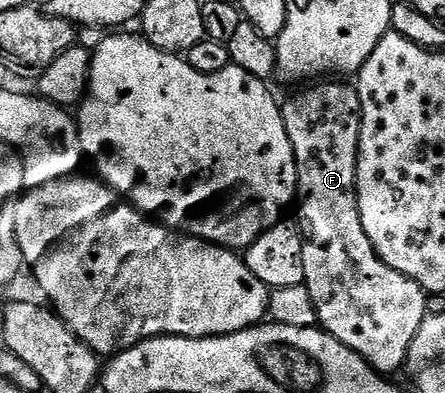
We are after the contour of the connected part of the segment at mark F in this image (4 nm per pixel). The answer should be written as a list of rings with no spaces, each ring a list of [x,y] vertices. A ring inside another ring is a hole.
[[[318,81],[303,86],[306,87],[303,91],[296,92],[287,103],[281,104],[284,125],[292,141],[298,170],[296,218],[302,228],[304,284],[315,306],[317,326],[364,357],[366,364],[379,375],[390,377],[393,371],[401,367],[403,370],[407,366],[412,341],[416,333],[420,333],[420,325],[428,314],[428,292],[416,285],[416,281],[404,277],[404,273],[396,273],[396,269],[388,266],[376,253],[372,241],[368,241],[368,233],[364,233],[356,193],[362,110],[357,86],[350,84],[349,87],[346,83],[349,82]]]

